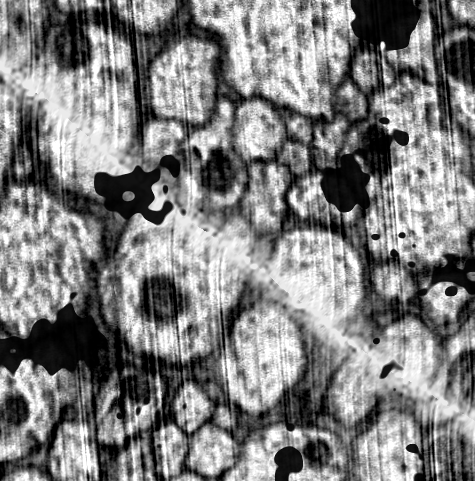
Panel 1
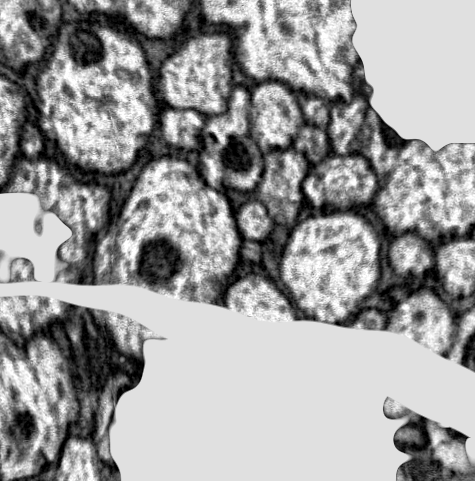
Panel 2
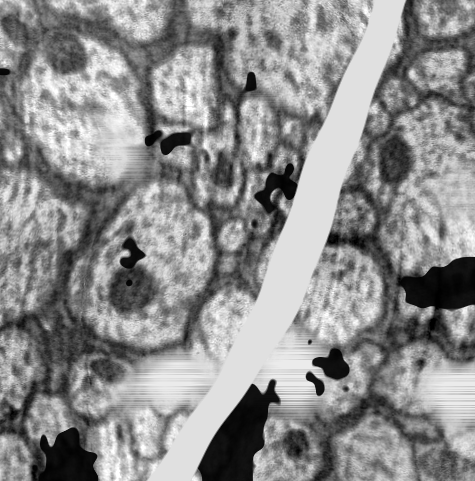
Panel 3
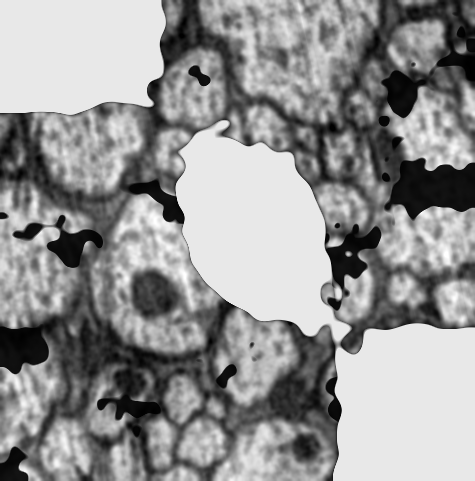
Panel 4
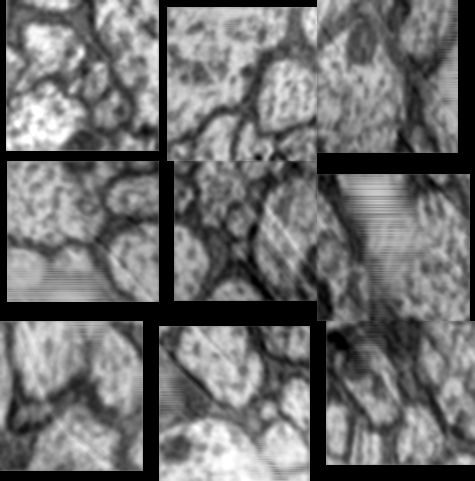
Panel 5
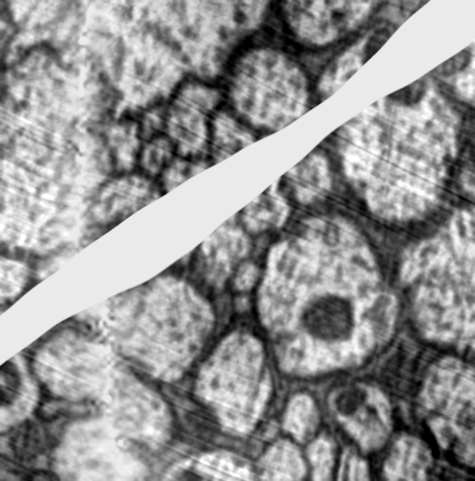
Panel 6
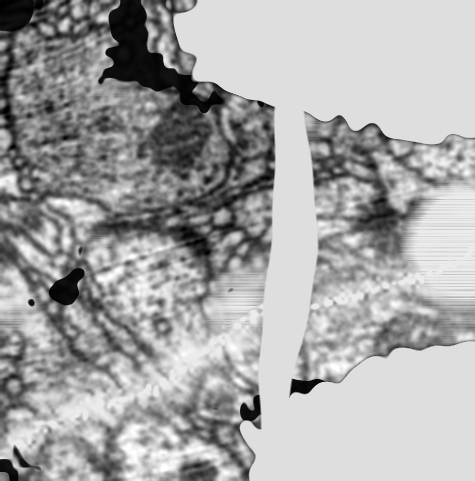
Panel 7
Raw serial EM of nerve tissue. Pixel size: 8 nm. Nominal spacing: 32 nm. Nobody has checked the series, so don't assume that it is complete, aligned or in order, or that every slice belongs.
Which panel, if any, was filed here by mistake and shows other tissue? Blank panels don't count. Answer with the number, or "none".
7

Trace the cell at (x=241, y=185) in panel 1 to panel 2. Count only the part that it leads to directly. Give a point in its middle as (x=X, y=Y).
(x=231, y=161)

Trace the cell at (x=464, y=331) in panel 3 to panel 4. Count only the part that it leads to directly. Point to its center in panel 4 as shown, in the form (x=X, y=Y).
(x=457, y=301)

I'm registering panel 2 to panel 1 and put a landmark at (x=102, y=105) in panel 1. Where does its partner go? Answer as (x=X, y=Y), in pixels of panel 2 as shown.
(x=120, y=98)

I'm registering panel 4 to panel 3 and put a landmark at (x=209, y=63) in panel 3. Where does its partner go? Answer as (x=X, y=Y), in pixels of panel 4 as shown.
(x=218, y=68)

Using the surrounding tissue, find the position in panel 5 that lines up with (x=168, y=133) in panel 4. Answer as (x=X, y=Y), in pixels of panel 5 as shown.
(x=308, y=130)

